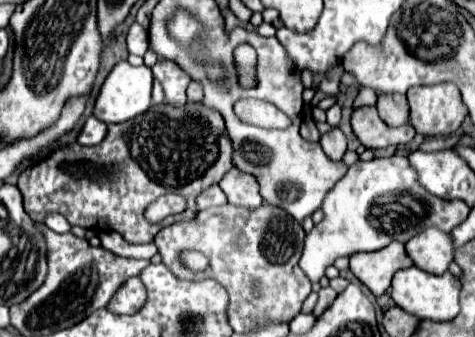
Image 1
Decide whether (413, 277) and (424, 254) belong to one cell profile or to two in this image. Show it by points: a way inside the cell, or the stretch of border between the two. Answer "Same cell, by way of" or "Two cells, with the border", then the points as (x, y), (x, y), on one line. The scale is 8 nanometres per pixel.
Two cells, with the border (413, 265), (420, 267), (422, 270), (424, 270), (424, 272), (429, 272), (430, 274), (440, 275), (448, 271)

